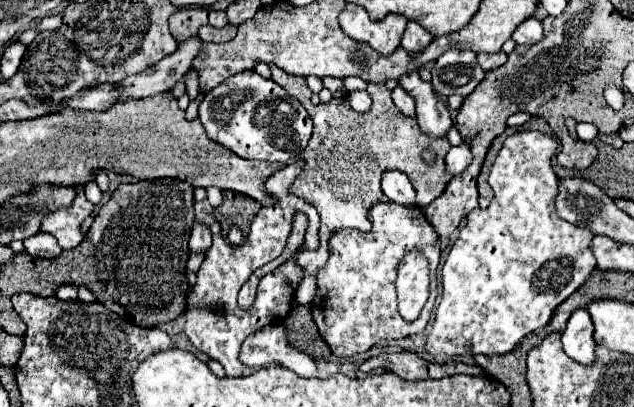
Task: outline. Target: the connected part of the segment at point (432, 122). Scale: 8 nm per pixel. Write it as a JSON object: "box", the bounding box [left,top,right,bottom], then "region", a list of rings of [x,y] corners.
{"box":[399,70,453,138],"region":[[[417,70],[403,74],[399,78],[399,86],[415,100],[417,106],[417,122],[425,134],[433,134],[433,138],[445,136],[447,128],[453,126],[449,118],[449,110],[445,102],[433,92],[431,82],[423,82]]]}

